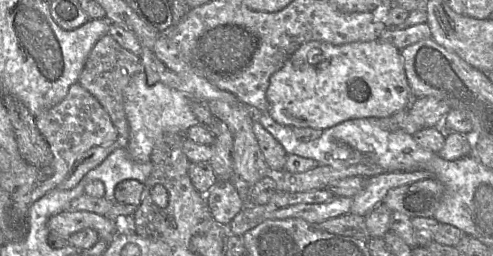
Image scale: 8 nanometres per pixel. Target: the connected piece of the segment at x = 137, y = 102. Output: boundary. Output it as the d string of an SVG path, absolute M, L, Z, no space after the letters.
M144 70L135 74L124 91L124 109L130 127L125 148L131 158L148 162L154 146L164 135L185 134L187 129L198 125L199 121L191 109L192 100L185 93L162 83L149 85Z

